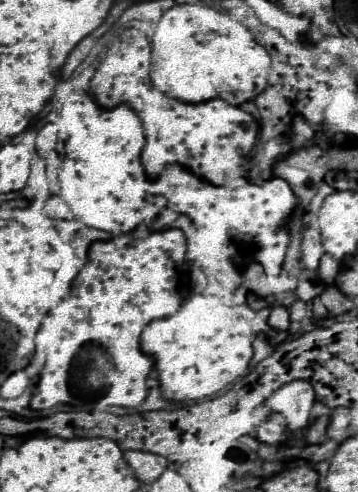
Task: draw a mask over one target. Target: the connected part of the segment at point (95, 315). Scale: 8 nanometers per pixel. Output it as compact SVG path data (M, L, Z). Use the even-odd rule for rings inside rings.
M145 223L140 224L133 233L111 237L107 241L95 241L91 245L89 259L71 285L71 311L47 317L35 337L37 345L45 345L47 361L39 377L39 389L31 397L31 409L39 411L55 405L89 409L101 399L105 407L139 407L145 401L145 381L153 367L153 359L139 349L139 337L149 321L169 317L181 307L175 267L185 261L185 251L187 239L181 230L170 228L153 232Z

